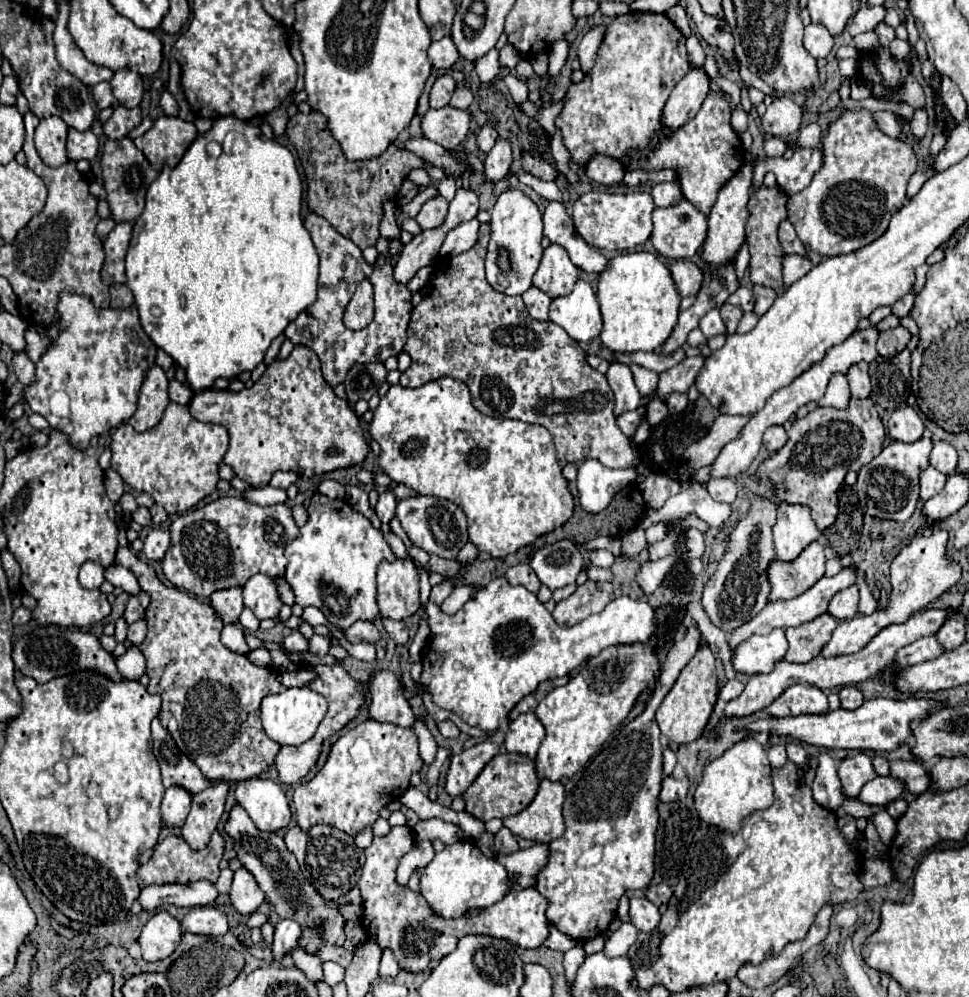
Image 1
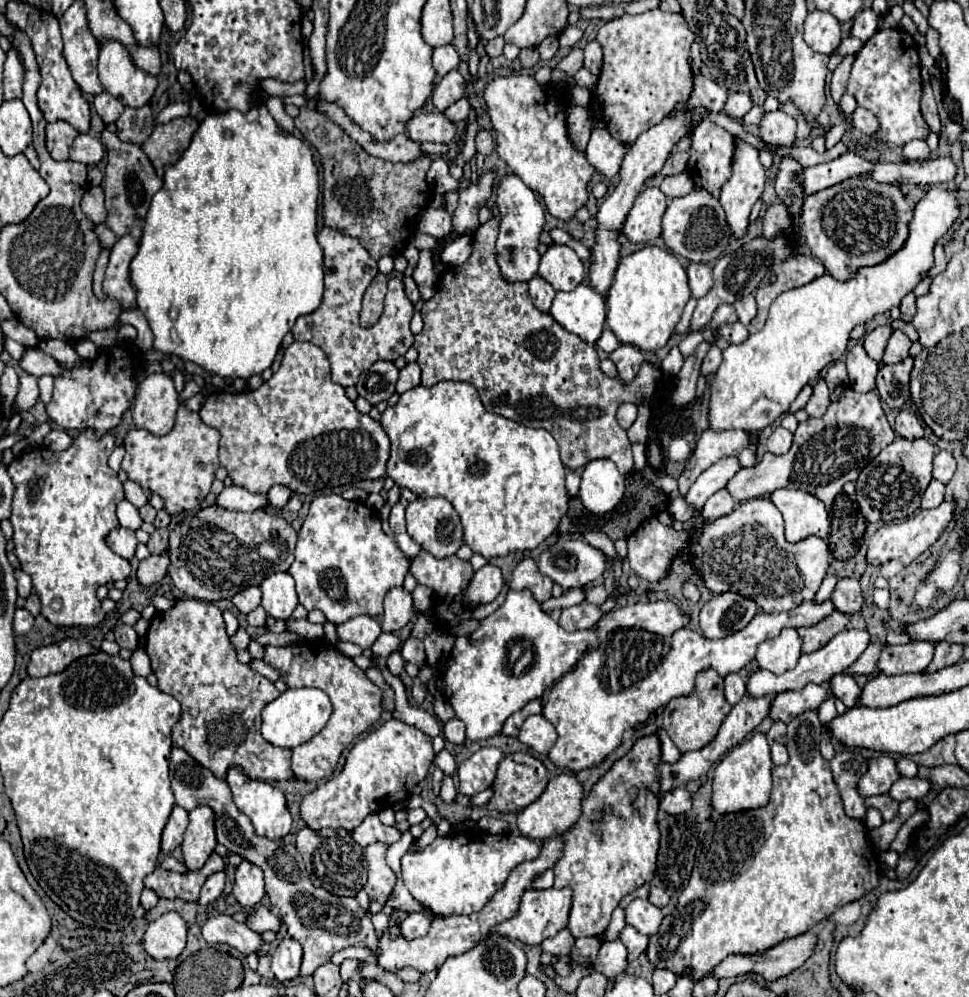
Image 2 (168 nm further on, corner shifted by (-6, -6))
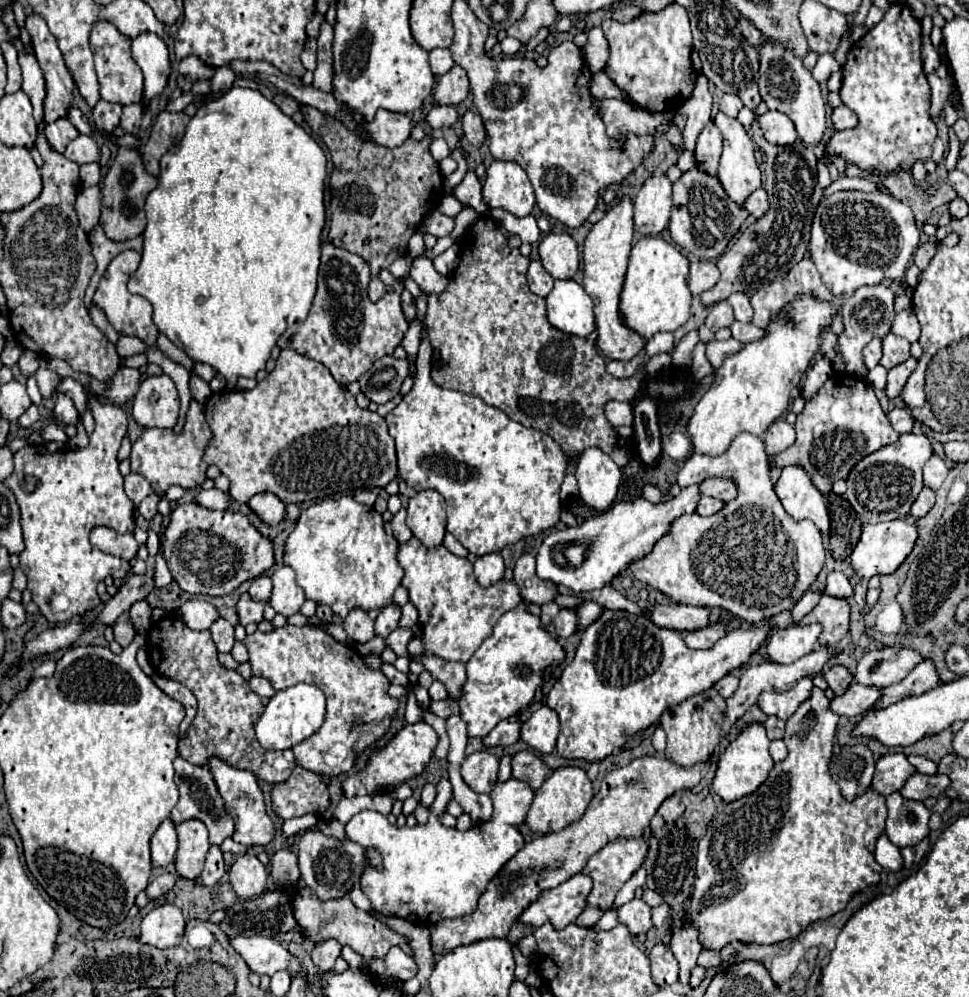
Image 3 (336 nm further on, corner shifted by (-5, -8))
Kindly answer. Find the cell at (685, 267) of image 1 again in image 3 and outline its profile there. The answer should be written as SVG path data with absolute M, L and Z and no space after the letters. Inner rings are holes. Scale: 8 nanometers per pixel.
M692 262L690 264L690 278L688 286L692 296L700 296L704 290L710 290L718 282L718 268L714 262Z

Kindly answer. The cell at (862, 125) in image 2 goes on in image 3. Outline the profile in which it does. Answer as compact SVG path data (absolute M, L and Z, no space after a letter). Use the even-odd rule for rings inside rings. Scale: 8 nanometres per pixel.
M846 106L834 108L832 122L834 122L836 130L850 130L850 128L858 126L858 118L854 118L854 112L850 108L846 108Z

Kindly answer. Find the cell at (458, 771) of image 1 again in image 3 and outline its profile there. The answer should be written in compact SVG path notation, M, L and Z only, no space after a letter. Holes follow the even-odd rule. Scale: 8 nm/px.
M480 750L470 754L462 764L462 778L474 792L490 794L496 786L500 758L496 758L488 750Z

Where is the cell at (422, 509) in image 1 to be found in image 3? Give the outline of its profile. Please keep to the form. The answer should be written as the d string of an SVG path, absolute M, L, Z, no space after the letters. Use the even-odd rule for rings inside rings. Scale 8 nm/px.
M422 490L408 504L408 528L424 546L442 546L446 534L444 498L436 490Z

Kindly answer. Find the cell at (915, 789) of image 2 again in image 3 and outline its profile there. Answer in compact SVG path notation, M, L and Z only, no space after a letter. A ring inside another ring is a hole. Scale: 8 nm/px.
M912 774L906 780L906 786L902 786L900 794L910 800L924 800L928 796L940 796L950 786L950 780L946 776L924 776L924 774Z

